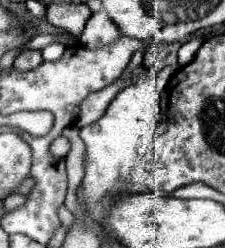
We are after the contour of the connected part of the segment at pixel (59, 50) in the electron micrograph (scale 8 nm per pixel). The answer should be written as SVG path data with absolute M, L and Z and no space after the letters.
M49 44L49 46L45 46L41 50L41 56L43 56L43 60L57 60L57 58L63 56L63 52L65 52L65 46L61 46L61 44Z

